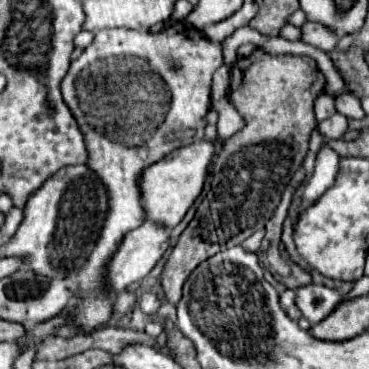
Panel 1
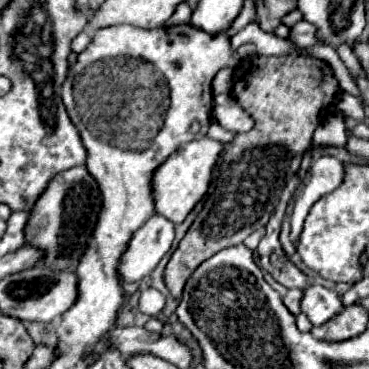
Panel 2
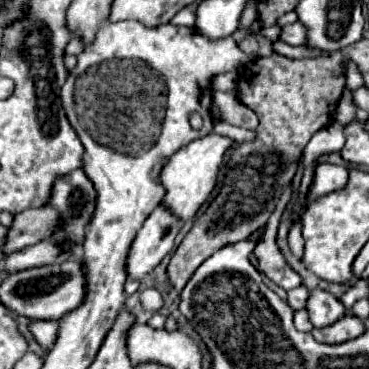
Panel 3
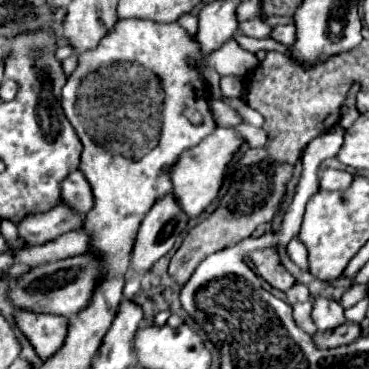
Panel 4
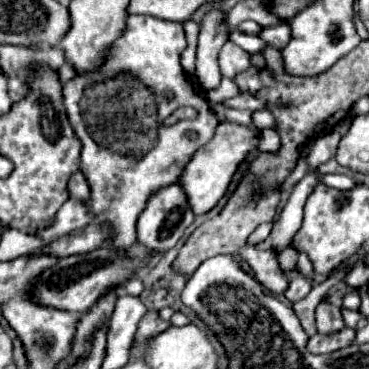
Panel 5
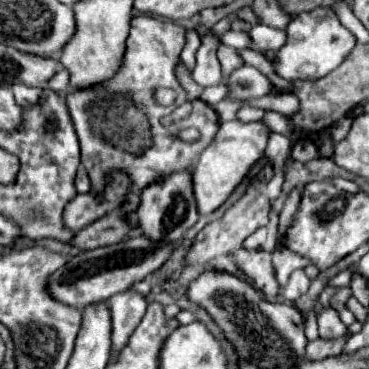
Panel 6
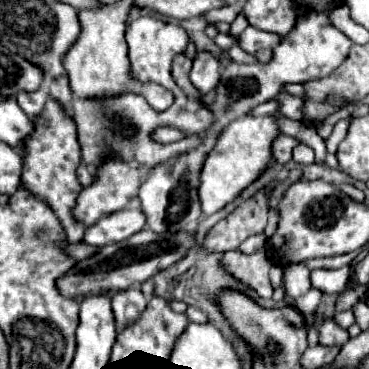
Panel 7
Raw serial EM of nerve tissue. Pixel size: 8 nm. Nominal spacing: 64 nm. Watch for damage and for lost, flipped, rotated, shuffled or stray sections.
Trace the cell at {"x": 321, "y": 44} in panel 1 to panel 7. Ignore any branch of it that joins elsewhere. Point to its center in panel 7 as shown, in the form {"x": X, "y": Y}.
{"x": 253, "y": 39}

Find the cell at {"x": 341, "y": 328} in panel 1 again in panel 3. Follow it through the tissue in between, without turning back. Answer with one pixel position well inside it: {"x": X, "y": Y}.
{"x": 349, "y": 327}

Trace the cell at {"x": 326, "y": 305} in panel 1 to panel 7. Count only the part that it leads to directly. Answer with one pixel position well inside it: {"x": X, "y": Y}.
{"x": 331, "y": 334}

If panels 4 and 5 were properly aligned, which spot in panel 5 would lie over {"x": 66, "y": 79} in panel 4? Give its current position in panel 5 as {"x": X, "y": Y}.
{"x": 66, "y": 79}

